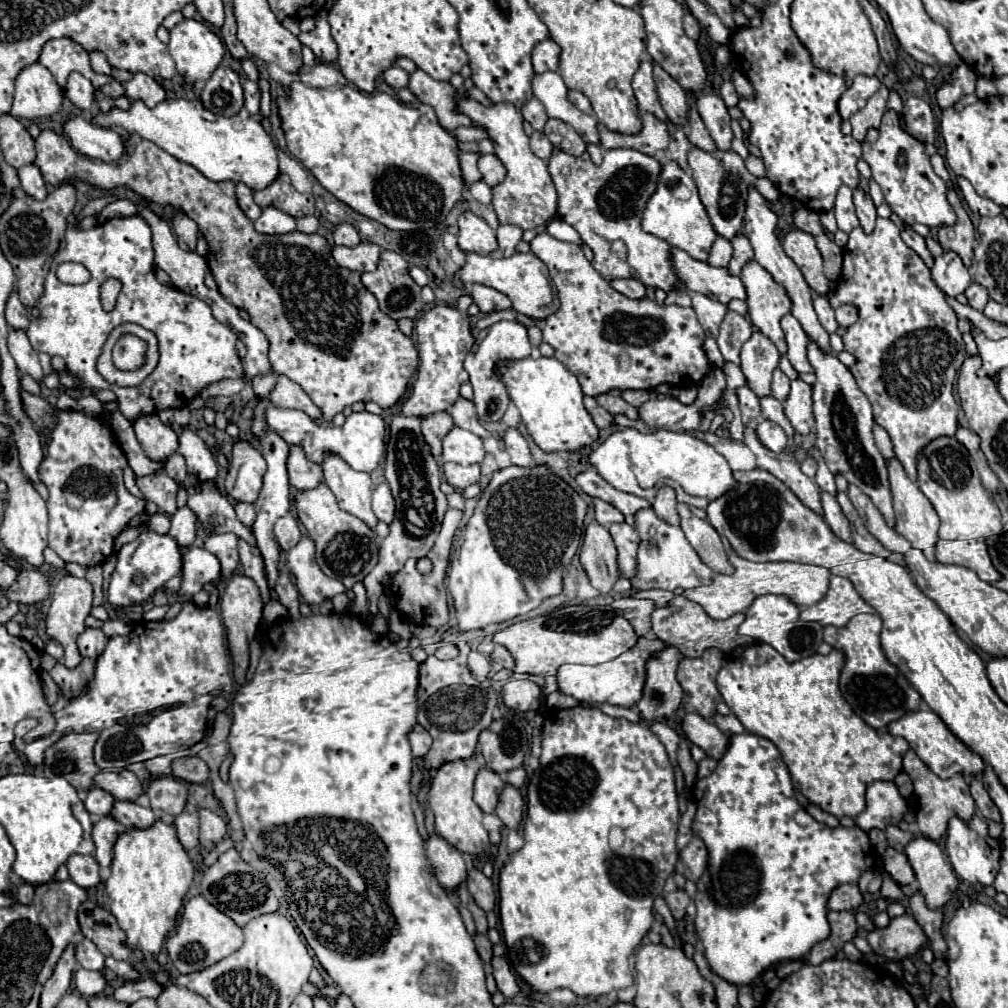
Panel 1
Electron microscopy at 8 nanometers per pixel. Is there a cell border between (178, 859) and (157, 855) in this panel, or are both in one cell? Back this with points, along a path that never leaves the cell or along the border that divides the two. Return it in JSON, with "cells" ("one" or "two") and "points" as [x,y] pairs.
{"cells":"one","points":[[168,857]]}

